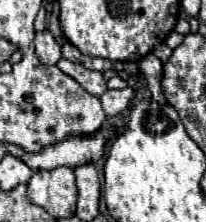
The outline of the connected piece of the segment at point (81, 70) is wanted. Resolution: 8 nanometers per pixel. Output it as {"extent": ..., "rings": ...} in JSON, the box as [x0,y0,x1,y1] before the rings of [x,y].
{"extent":[56,57,106,97],"rings":[[[62,57],[56,65],[58,65],[66,75],[74,77],[74,79],[76,79],[76,81],[78,81],[90,95],[100,97],[100,95],[106,91],[106,81],[104,81],[102,73],[90,71],[90,69],[78,65],[78,63],[70,63],[70,61],[64,59],[64,57]]]}

